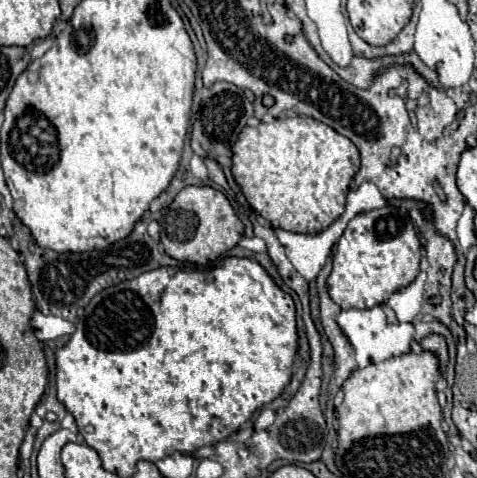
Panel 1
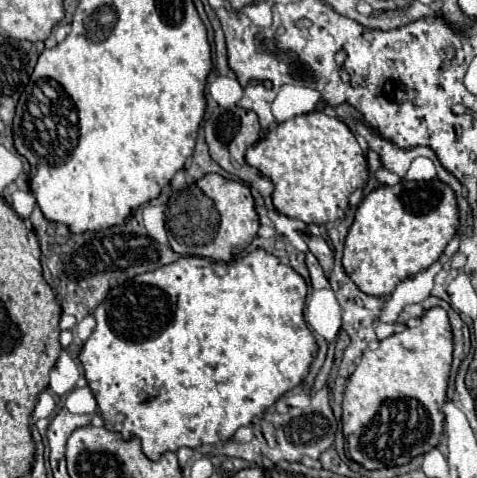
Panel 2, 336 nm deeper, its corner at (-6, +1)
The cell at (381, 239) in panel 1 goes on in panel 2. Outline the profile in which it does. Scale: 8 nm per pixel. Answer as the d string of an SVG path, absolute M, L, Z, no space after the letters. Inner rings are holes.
M431 179L431 181L401 181L397 185L383 185L373 189L357 207L355 221L345 239L343 267L363 293L383 297L389 295L399 281L419 271L425 271L429 265L433 265L441 257L447 243L455 237L457 229L459 229L457 199L447 183Z

